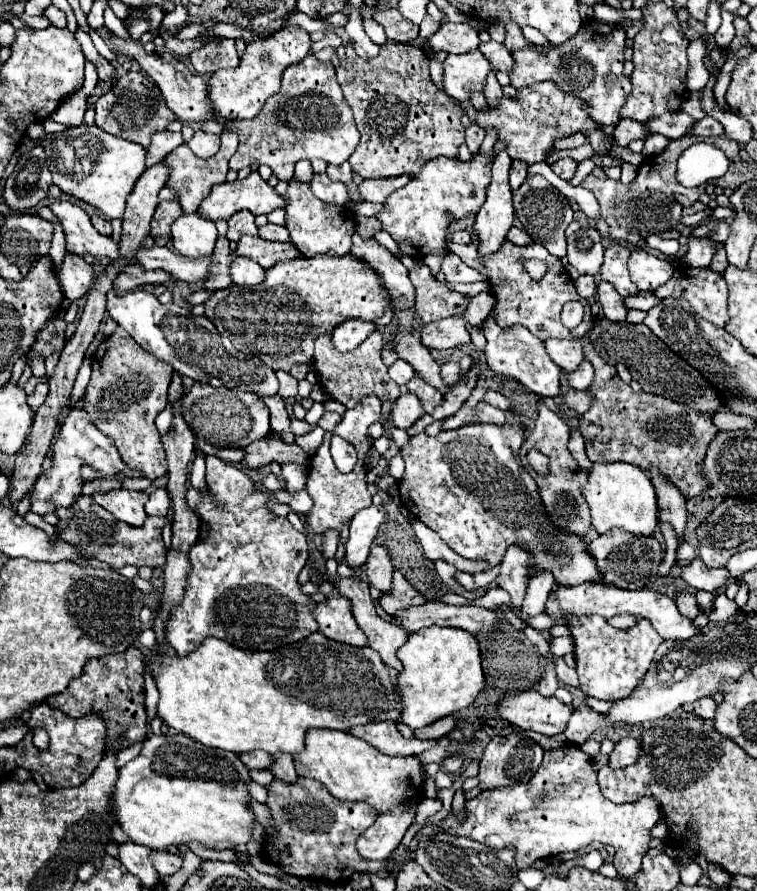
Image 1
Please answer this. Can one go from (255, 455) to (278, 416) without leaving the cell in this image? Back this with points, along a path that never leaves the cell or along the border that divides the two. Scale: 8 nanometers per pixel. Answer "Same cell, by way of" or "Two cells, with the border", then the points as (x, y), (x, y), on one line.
Two cells, with the border (272, 432), (277, 433), (277, 435), (279, 435), (286, 444), (292, 445), (293, 443), (295, 443)

